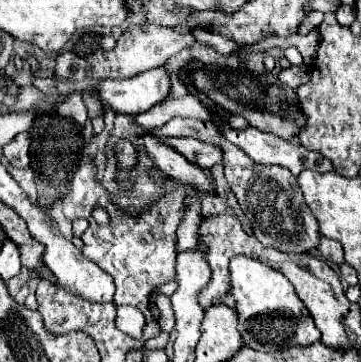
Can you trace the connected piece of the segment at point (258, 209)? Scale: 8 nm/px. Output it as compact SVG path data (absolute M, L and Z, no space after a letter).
M174 117L160 131L152 131L154 137L166 139L166 137L196 137L202 141L210 141L222 147L224 151L224 175L226 181L236 195L244 215L252 223L254 237L264 247L274 247L282 253L306 253L318 245L318 221L308 211L308 205L304 203L304 197L300 195L300 187L294 187L296 177L278 165L260 165L252 161L244 151L236 149L230 141L226 141L214 123L202 123L198 119L182 119Z

